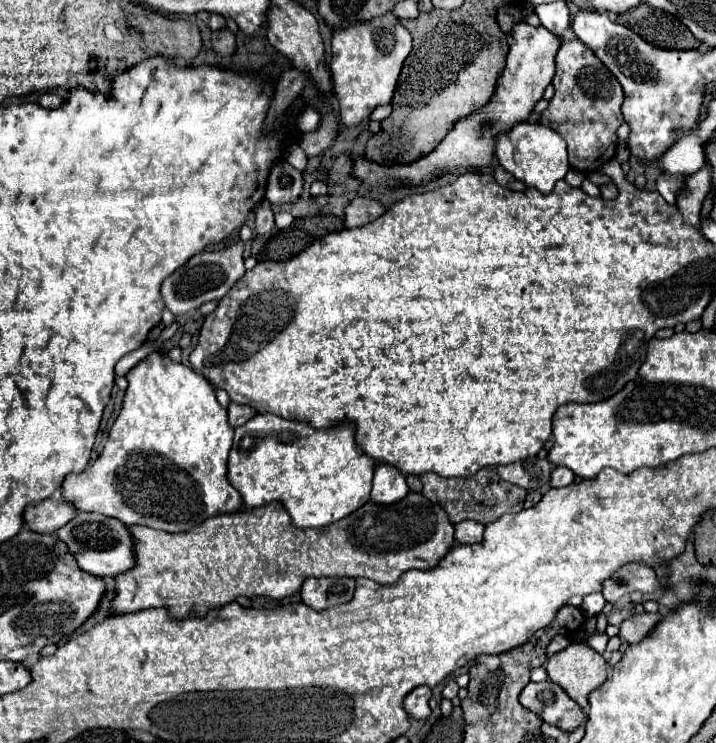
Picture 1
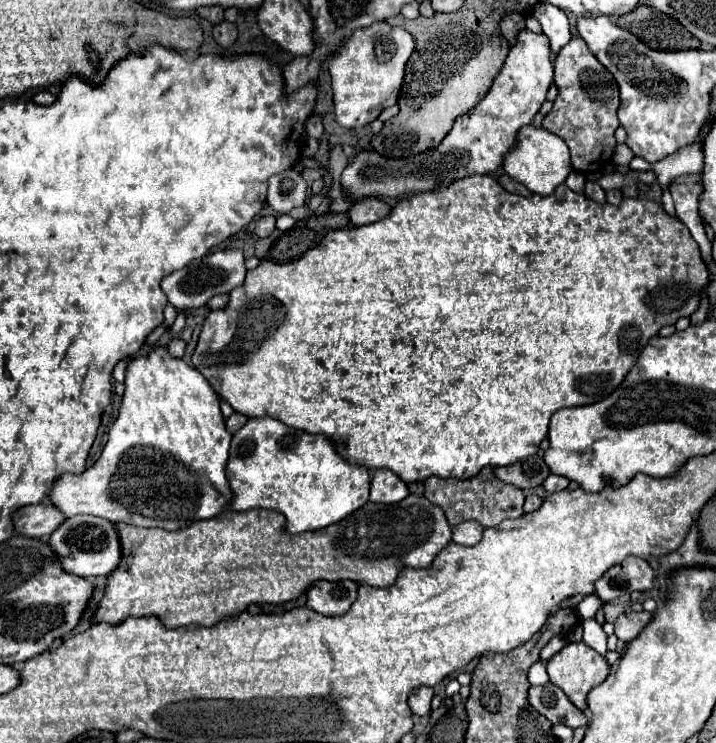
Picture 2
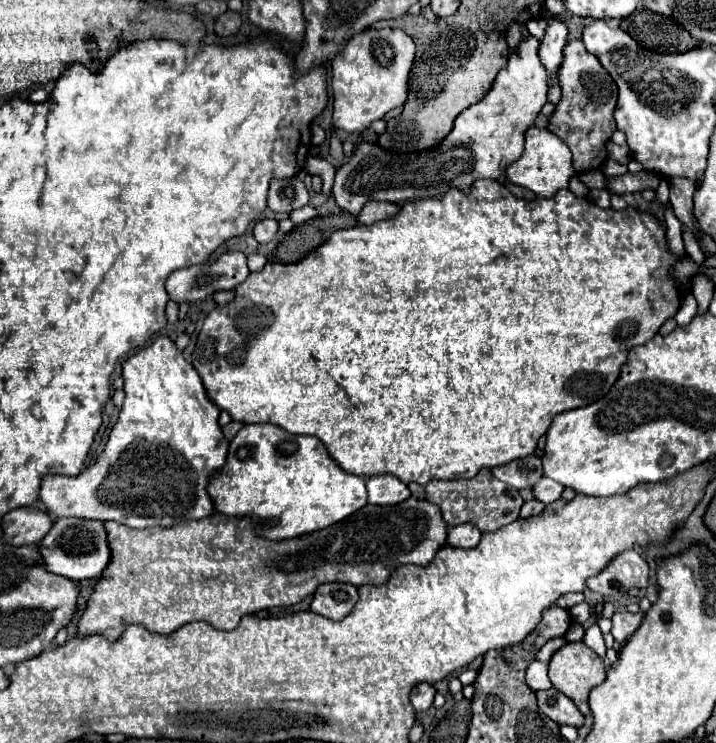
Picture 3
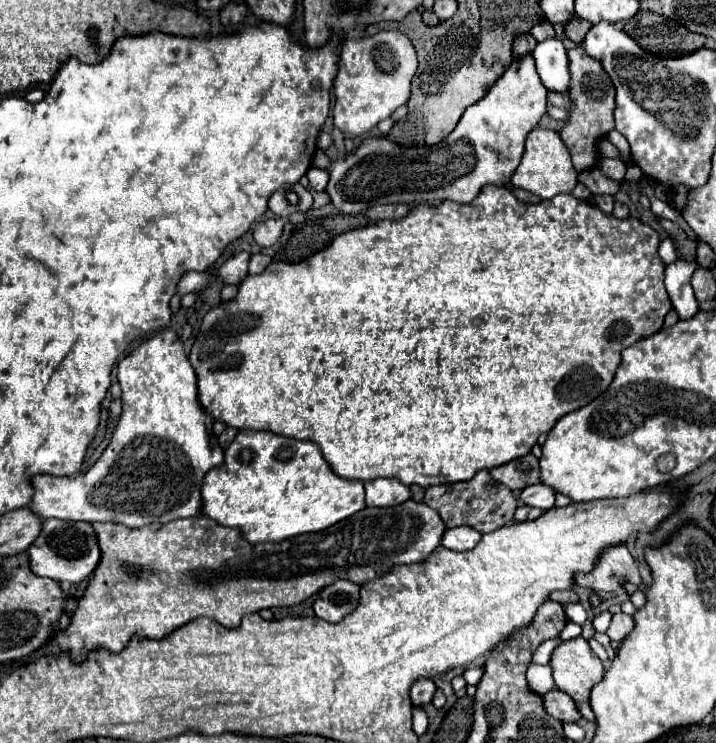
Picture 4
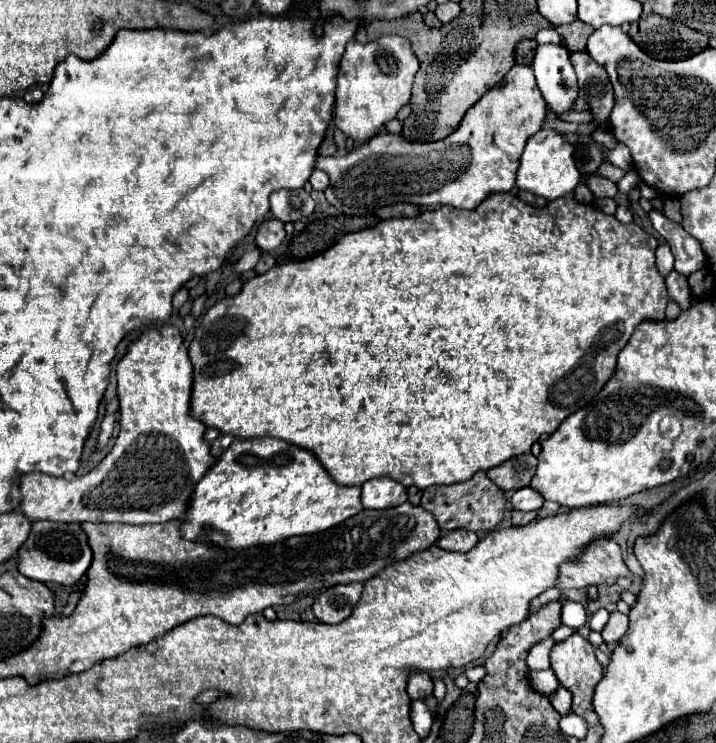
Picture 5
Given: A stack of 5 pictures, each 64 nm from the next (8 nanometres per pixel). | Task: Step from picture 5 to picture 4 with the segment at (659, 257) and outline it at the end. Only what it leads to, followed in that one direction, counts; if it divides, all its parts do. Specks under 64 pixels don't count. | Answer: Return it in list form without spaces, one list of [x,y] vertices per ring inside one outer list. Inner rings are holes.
[[[668,236],[666,240],[662,240],[662,244],[660,244],[660,258],[664,260],[664,264],[672,264],[672,262],[676,262],[680,258],[674,238]]]

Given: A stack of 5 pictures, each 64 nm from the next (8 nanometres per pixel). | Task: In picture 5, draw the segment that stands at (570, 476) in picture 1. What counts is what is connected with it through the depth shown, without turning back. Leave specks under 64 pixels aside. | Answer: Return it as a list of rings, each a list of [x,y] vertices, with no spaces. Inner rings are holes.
[[[520,488],[512,494],[510,504],[514,510],[540,510],[544,506],[544,498],[540,498],[540,494],[534,488]]]

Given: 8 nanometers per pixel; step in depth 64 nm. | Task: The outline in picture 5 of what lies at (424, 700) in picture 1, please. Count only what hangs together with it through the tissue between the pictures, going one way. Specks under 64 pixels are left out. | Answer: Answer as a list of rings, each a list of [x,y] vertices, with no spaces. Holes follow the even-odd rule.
[[[414,672],[408,678],[408,694],[412,700],[426,700],[432,696],[432,678],[426,672]]]

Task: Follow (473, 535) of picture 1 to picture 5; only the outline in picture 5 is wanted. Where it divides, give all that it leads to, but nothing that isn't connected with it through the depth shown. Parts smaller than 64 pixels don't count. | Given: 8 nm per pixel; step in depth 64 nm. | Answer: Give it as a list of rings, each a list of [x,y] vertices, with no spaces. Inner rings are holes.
[[[460,528],[460,530],[450,530],[450,532],[442,532],[442,536],[438,538],[438,546],[444,550],[452,550],[452,552],[470,552],[472,546],[478,542],[478,534]]]

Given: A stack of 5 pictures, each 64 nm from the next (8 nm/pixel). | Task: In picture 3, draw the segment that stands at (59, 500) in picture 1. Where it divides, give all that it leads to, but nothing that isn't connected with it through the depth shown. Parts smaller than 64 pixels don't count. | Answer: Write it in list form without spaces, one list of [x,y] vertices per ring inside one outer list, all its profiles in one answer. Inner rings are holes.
[[[24,506],[8,512],[2,520],[4,528],[4,542],[8,544],[36,544],[42,540],[44,534],[48,534],[48,528],[52,528],[52,516],[48,516],[46,510],[40,506]]]

